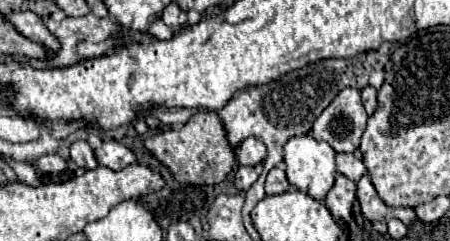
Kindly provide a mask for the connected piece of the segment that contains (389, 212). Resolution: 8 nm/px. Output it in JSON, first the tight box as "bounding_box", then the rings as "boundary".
{"bounding_box":[357,175,415,225],"boundary":[[[363,175],[361,181],[357,183],[357,199],[361,203],[363,215],[369,221],[383,221],[383,223],[387,223],[393,217],[397,217],[405,225],[409,225],[411,221],[415,221],[415,211],[413,209],[389,207],[387,203],[383,203],[383,199],[377,195],[377,191],[375,191],[369,175]]]}

